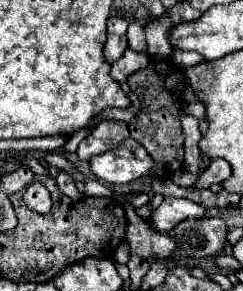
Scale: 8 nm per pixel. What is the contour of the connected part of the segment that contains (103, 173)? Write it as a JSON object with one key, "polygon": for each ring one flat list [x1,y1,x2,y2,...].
{"polygon":[[123,141,123,153,121,151,107,151,97,157,91,157,89,161,91,173,99,181,107,183,129,183,139,177,149,175,151,157,147,157,147,151,137,141]]}

